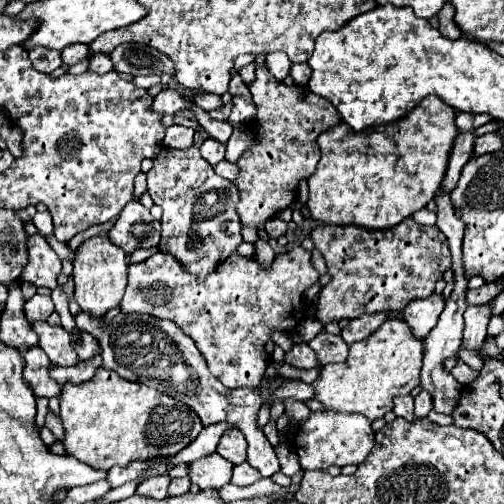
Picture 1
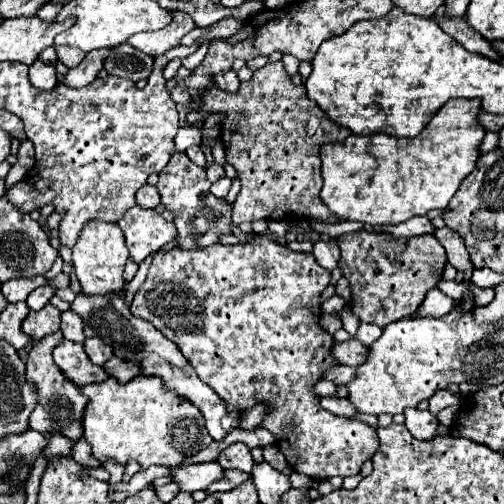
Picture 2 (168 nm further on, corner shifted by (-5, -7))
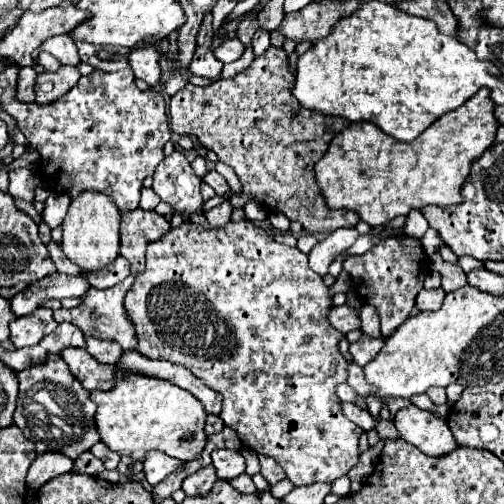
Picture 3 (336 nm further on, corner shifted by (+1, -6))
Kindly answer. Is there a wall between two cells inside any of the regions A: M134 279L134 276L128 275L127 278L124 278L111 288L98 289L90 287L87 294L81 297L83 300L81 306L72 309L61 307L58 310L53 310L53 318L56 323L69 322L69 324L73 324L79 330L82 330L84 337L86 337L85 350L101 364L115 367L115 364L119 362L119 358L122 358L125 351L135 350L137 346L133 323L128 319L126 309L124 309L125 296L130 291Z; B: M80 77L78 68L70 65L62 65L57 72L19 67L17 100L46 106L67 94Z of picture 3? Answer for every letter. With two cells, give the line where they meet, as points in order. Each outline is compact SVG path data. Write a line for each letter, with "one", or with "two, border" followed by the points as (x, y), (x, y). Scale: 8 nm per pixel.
A: two, border (86, 337), (94, 336), (114, 339), (124, 351)
B: two, border (38, 70), (33, 86), (35, 100)

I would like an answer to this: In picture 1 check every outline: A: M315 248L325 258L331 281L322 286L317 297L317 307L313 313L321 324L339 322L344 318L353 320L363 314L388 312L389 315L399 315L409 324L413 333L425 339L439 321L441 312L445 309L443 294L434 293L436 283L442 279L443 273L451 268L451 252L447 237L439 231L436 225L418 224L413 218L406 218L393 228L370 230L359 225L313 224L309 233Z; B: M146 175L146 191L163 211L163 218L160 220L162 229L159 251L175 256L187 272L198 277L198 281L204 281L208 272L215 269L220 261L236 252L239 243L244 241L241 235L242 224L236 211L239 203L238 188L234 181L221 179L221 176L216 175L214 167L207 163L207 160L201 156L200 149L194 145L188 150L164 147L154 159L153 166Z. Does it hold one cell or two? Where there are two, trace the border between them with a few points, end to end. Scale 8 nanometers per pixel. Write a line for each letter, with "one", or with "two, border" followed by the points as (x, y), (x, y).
A: two, border (433, 293), (426, 297), (413, 299), (400, 314)
B: one

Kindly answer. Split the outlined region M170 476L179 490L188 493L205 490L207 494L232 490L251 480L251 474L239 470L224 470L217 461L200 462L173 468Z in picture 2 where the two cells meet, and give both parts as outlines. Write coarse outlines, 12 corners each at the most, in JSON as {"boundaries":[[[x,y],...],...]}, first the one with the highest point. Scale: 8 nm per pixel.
{"boundaries":[[[217,461],[173,468],[179,490],[208,490],[223,479]],[[225,470],[223,479],[205,490],[207,494],[232,490],[251,480],[251,474]]]}

